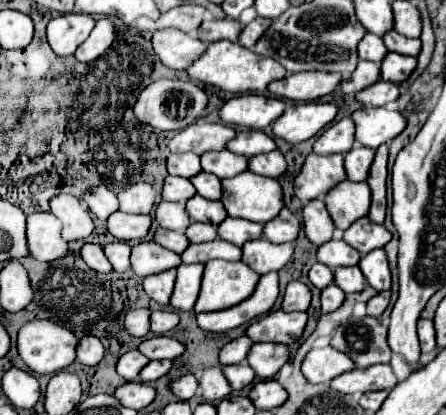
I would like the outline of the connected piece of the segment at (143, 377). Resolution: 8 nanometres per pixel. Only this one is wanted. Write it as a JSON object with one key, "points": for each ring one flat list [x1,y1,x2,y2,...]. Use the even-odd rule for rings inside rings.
{"points":[[163,359,163,361,149,361,149,363,141,369,139,381,143,381,143,383,155,381,155,379,163,377,169,369,171,369,171,361,169,361,169,359]]}

